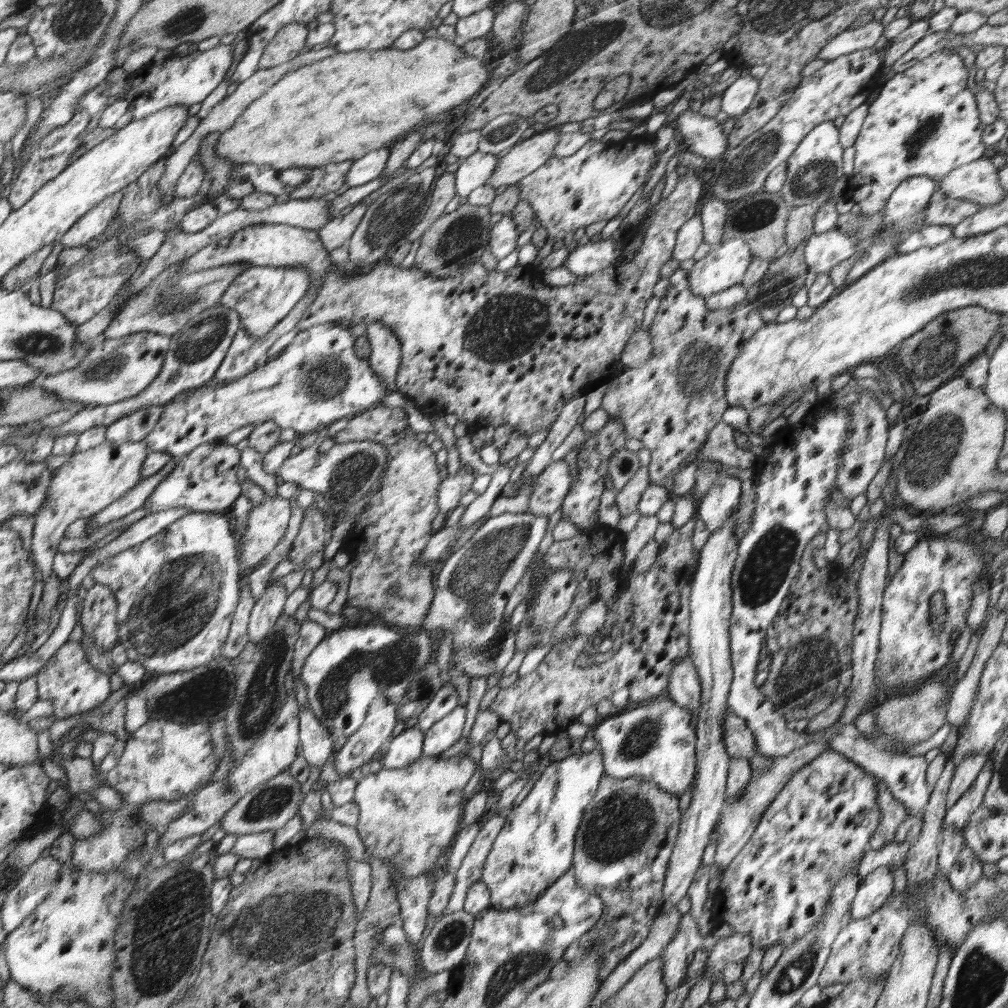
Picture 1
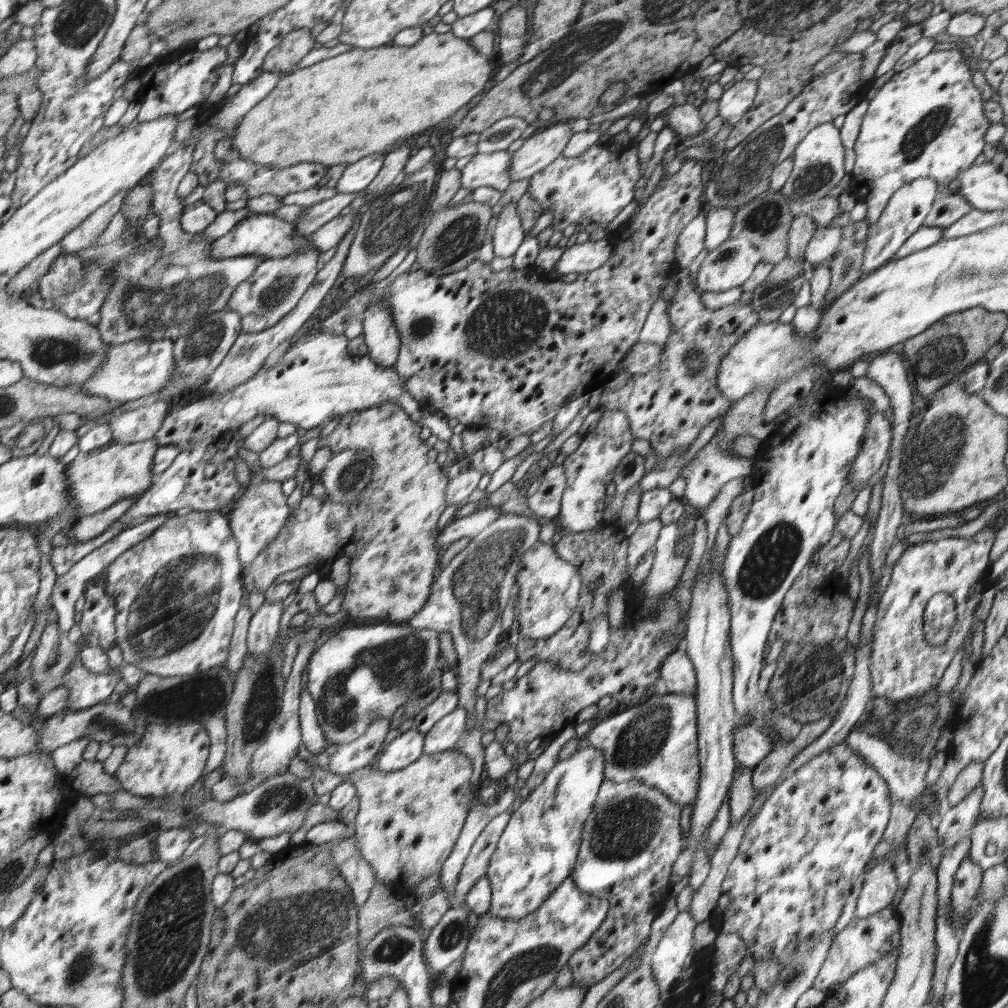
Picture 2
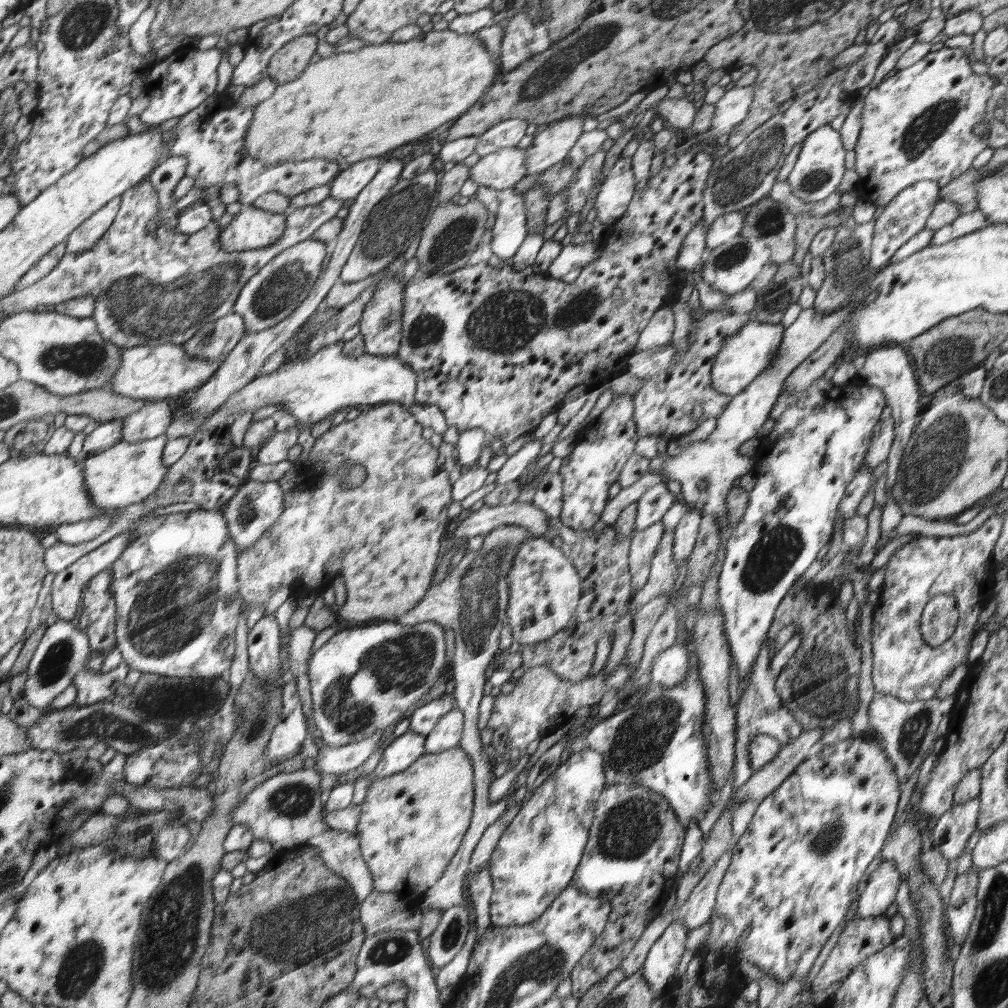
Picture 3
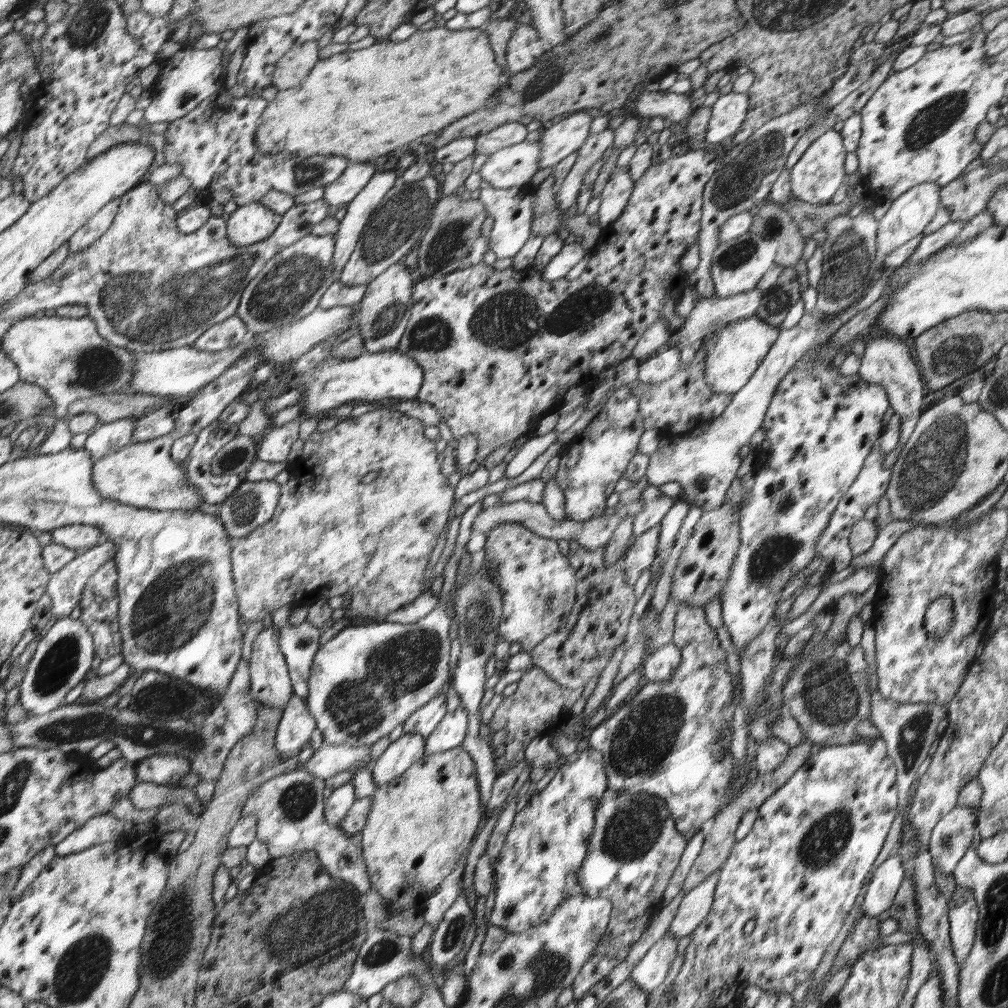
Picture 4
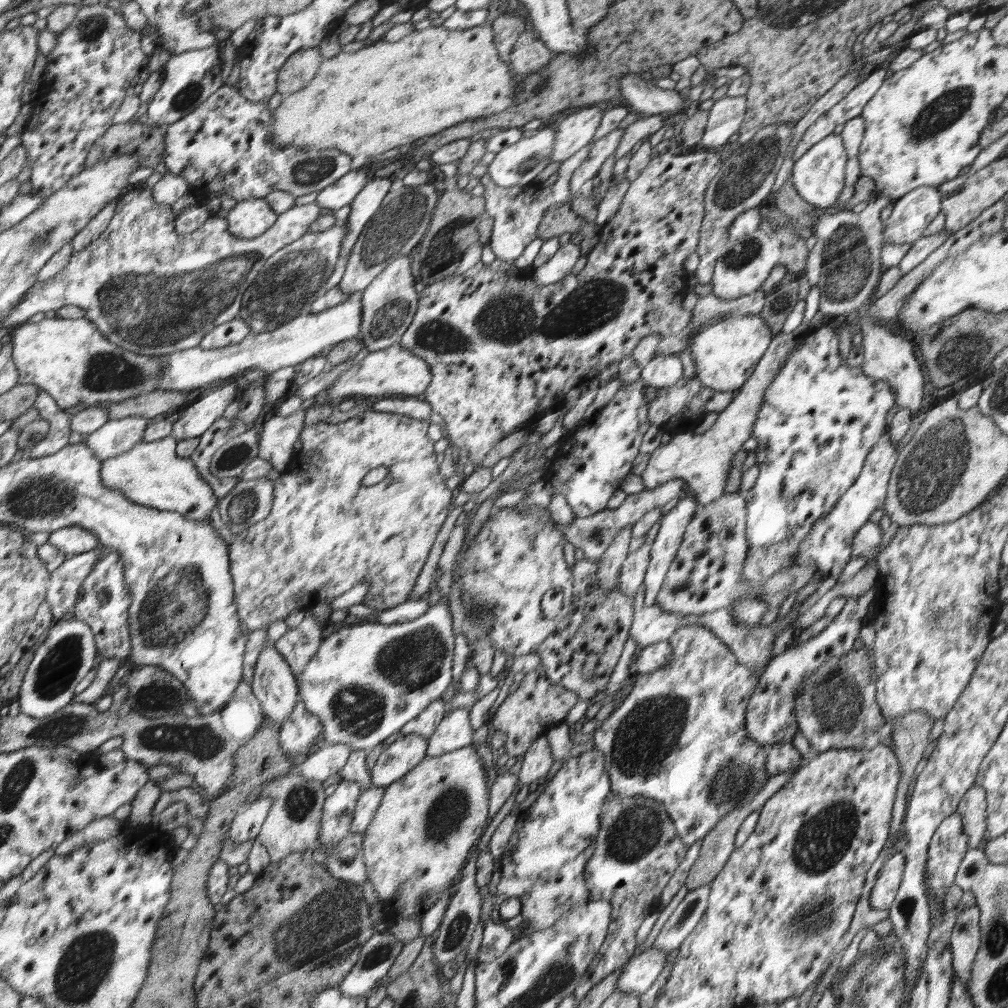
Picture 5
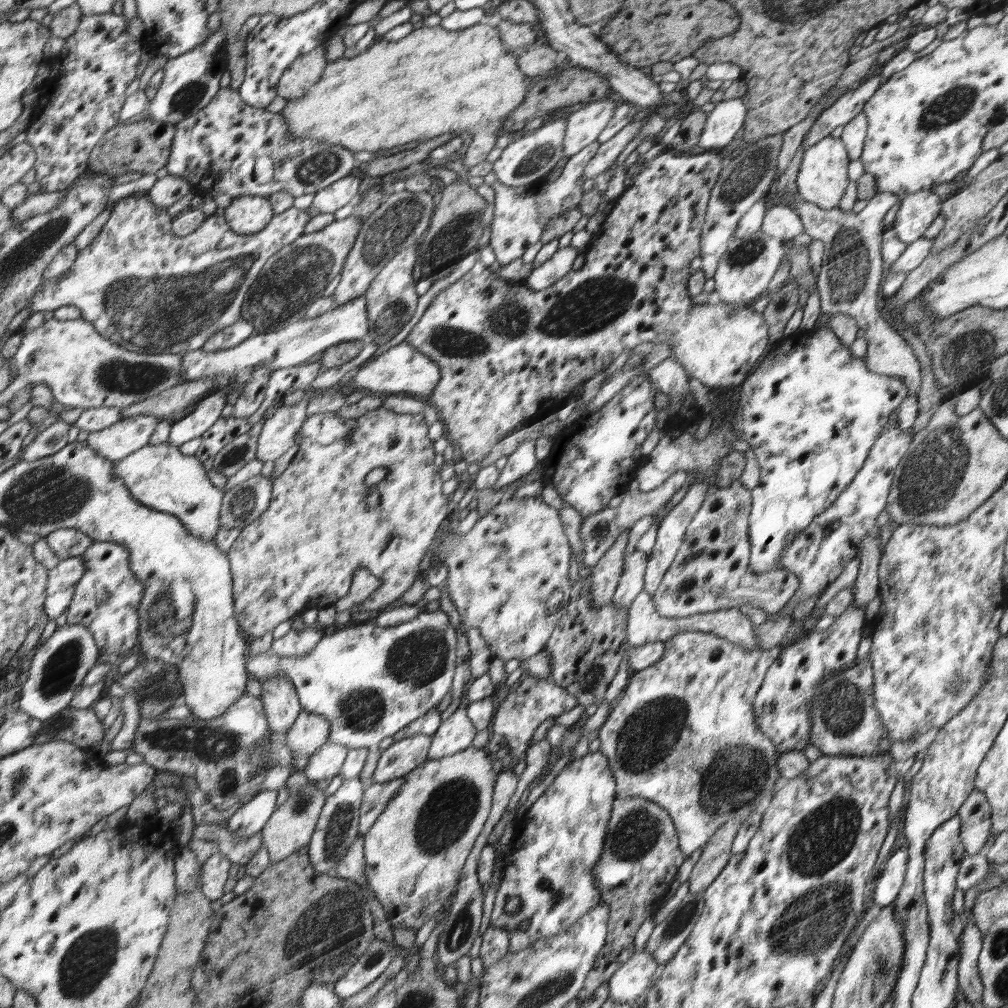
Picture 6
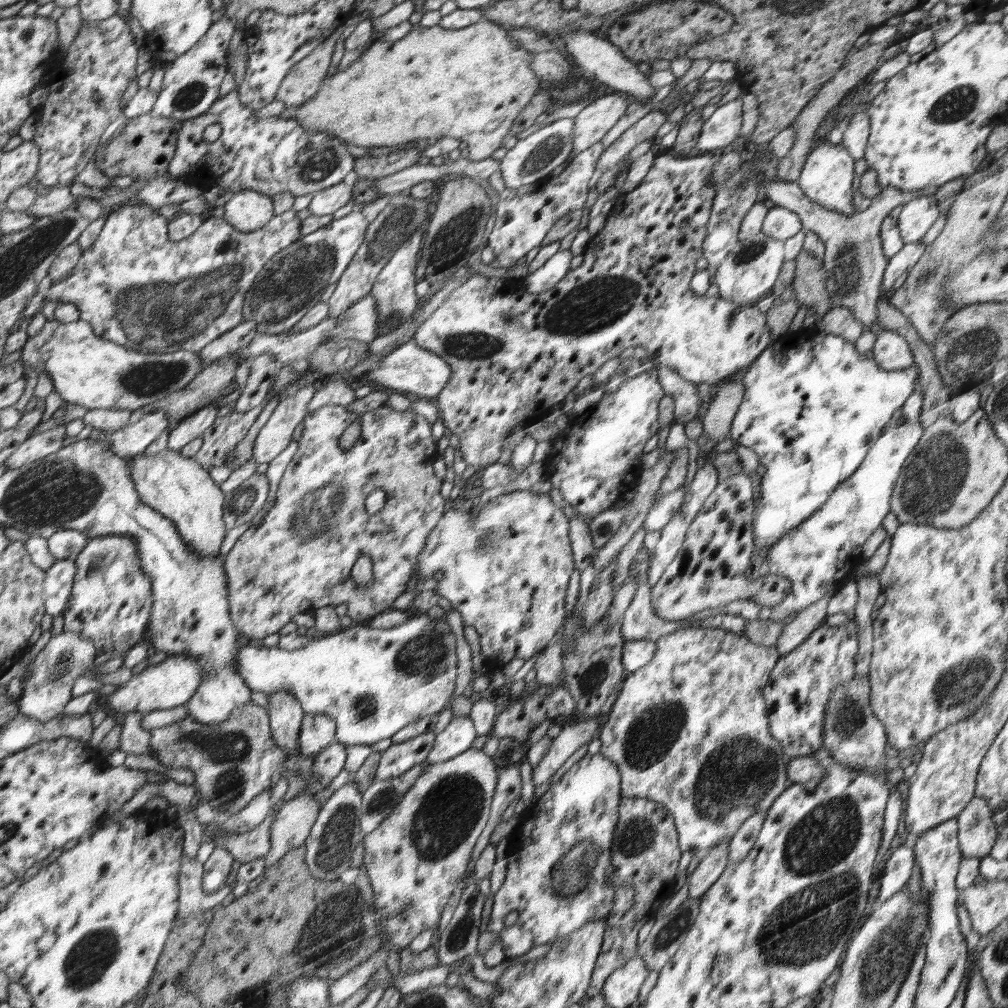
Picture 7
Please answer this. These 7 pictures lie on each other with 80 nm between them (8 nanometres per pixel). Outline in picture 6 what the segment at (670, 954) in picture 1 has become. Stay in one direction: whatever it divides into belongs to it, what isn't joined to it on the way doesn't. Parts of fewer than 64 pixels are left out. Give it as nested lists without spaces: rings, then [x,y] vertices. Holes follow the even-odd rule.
[[[638,952],[607,981],[609,998],[613,1001],[633,1001],[647,991],[658,964],[648,952]]]

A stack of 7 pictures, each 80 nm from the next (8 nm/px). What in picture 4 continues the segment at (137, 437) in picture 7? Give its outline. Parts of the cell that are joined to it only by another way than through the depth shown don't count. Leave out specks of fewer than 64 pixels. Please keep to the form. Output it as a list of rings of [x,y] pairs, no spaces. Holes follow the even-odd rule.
[[[136,418],[121,419],[112,423],[98,424],[90,432],[85,448],[90,450],[93,459],[114,452],[124,445],[132,443]]]

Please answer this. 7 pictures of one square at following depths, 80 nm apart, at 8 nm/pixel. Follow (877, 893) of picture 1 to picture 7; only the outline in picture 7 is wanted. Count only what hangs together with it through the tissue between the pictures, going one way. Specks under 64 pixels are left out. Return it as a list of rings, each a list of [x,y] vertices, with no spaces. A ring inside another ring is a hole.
[[[907,837],[906,842],[894,850],[880,876],[877,904],[882,904],[894,896],[908,883],[917,864],[915,858],[915,840]]]

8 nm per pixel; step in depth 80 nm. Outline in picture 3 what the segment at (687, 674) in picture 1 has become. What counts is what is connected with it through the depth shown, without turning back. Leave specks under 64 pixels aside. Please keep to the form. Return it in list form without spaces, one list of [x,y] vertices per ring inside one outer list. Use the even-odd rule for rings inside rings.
[[[674,644],[664,650],[652,663],[650,682],[657,686],[676,686],[687,677],[689,656],[686,647]]]

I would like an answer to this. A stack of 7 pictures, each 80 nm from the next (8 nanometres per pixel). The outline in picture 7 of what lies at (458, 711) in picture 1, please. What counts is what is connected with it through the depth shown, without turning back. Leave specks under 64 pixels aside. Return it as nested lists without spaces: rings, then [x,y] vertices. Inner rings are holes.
[[[452,716],[444,730],[436,734],[425,762],[428,764],[446,762],[472,748],[472,742],[476,737],[473,720],[469,716]]]

